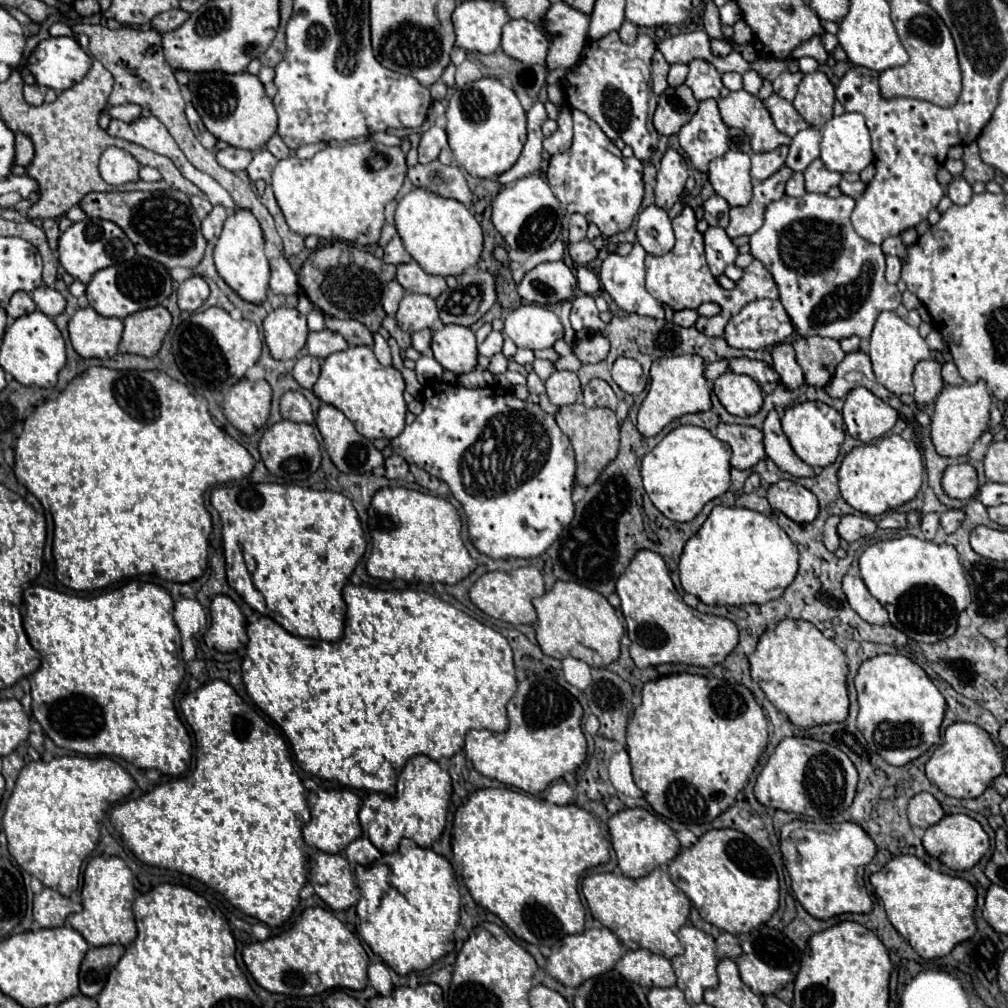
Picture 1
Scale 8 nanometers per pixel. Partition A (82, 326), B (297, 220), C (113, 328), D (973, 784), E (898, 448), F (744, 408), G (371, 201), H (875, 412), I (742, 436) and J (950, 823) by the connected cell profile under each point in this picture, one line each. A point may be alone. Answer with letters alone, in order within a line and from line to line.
A C
B G
D
E
F
H
I
J

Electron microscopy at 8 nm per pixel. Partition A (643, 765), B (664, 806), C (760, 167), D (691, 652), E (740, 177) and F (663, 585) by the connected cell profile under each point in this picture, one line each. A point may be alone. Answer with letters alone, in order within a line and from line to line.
A B
C
D F
E

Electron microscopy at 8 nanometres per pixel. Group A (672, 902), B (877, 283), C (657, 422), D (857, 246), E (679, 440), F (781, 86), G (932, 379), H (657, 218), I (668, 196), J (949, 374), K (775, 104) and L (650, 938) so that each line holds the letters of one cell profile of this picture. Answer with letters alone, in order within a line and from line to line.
A L
B D
C
E
F
G
H
I
J
K

